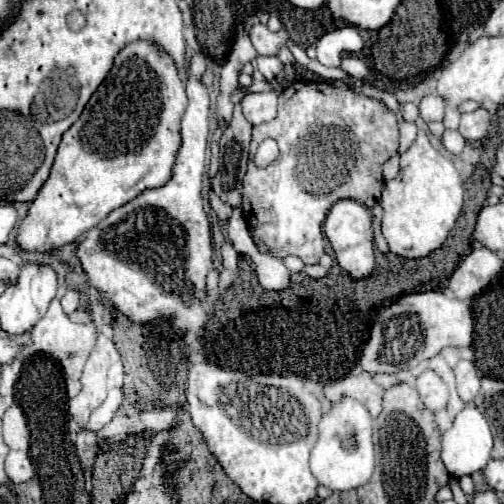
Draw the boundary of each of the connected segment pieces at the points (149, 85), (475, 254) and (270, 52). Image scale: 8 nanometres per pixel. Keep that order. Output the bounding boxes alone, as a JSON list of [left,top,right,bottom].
[[17,40,187,250],[447,246,503,300],[249,24,291,56]]

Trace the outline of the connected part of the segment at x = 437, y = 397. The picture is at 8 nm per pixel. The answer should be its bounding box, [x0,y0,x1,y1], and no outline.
[415,370,449,412]

